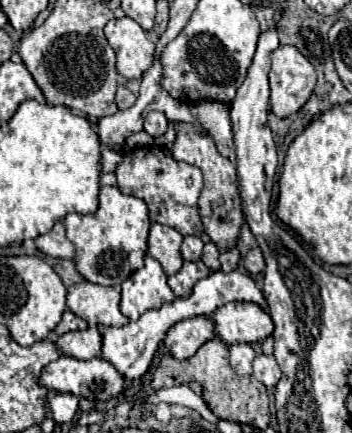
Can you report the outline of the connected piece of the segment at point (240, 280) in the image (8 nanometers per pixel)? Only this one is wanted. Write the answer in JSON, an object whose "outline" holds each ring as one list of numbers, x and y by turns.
{"outline":[[215,271,209,277,195,283,191,295,175,297,171,303,165,303,161,309,145,311,137,321,129,321,123,327,103,329,103,353,101,355,103,355,103,359,107,359,115,367,119,367,119,371,123,371,123,375,127,375,129,379,141,379,149,371,161,341,165,339,167,331,175,323,179,323,187,317,195,317,195,315,213,315,219,307,227,305,231,301,253,301,253,303,265,305,263,293,255,285,255,281,251,279,249,273,245,273,245,271,231,271,231,273]]}

